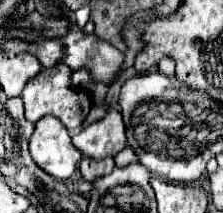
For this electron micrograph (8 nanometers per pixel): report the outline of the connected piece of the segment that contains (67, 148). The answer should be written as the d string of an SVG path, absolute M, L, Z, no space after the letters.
M43 117L41 121L37 121L29 141L29 151L43 171L63 181L75 173L77 163L83 157L73 147L71 135L65 125L61 125L61 121L57 121L55 117Z

